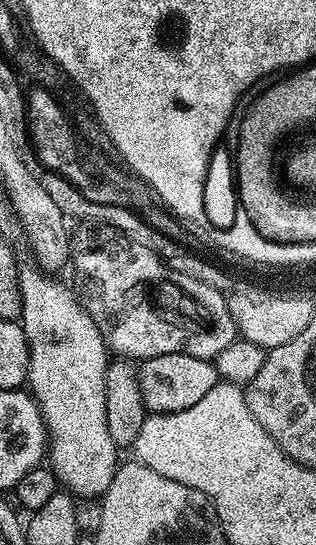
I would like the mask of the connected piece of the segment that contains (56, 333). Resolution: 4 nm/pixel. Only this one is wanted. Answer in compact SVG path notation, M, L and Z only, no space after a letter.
M31 267L21 268L20 270L20 290L22 291L22 311L20 312L20 321L24 326L24 334L28 340L28 380L30 392L36 399L37 405L40 406L40 413L44 417L44 427L46 430L46 457L50 462L50 468L56 475L57 482L67 492L71 493L73 498L81 499L80 497L96 497L103 498L107 488L110 487L111 480L114 479L115 471L118 466L118 448L111 441L109 428L106 427L106 381L107 369L110 364L110 350L104 344L102 335L98 331L98 327L94 323L94 319L90 319L90 315L86 315L86 311L80 306L80 298L71 288L68 289L62 282L56 281L53 276L47 275L39 268Z

